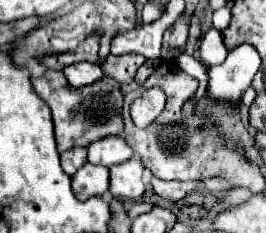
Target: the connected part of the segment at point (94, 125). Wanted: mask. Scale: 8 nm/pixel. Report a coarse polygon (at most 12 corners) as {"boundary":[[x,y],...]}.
{"boundary":[[105,77],[73,89],[33,79],[59,153],[123,131],[123,95]]}

